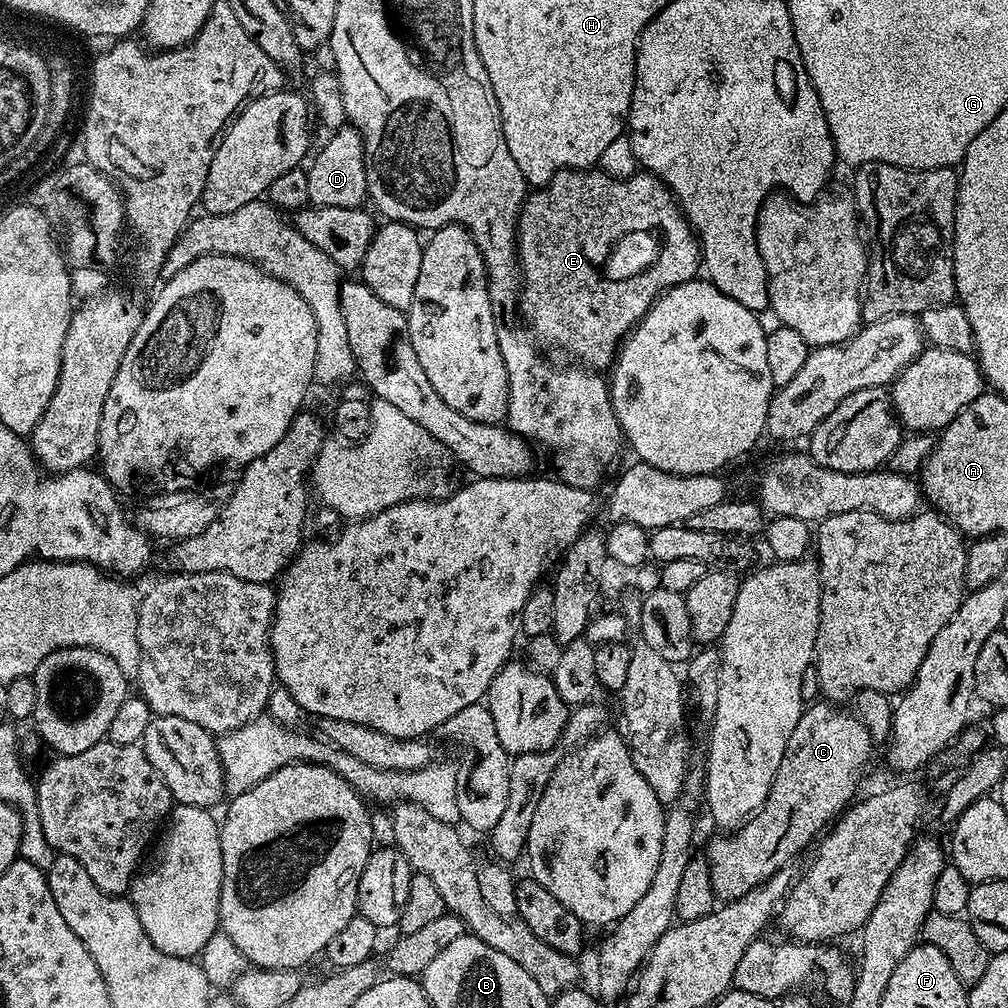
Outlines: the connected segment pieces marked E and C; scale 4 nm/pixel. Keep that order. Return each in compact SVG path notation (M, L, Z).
M563 168L561 172L552 175L550 183L543 185L539 190L527 197L524 207L520 209L520 219L516 230L516 250L518 257L518 276L524 279L524 289L520 292L520 308L528 319L530 327L536 331L537 341L545 340L552 348L561 348L572 356L577 356L579 363L589 370L611 369L620 345L632 329L640 323L648 312L648 307L656 301L656 297L667 292L668 289L685 284L688 280L697 279L702 268L700 254L700 241L688 217L684 215L684 209L676 203L676 197L664 183L653 176L651 172L637 171L635 176L607 176L599 170L585 170L582 168Z
M812 702L805 707L798 718L798 726L794 726L794 734L790 734L786 754L782 754L782 766L778 766L778 774L774 774L774 782L764 805L741 828L731 834L716 834L720 836L709 842L706 859L710 882L721 901L738 900L764 884L778 870L789 867L793 863L791 860L857 799L856 787L864 776L864 767L872 756L874 743L858 715L851 711L839 712L836 708L839 707L828 702Z

